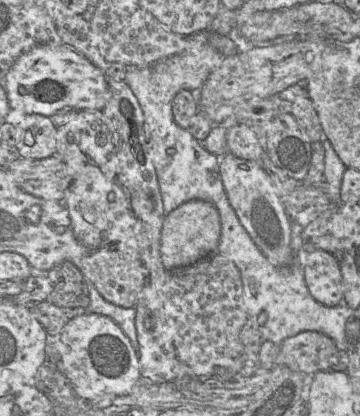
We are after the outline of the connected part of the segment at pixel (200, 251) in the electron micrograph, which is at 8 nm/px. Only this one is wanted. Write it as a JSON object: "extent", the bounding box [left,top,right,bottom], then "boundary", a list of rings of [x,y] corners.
{"extent":[160,199,221,269],"boundary":[[[193,199],[165,215],[160,238],[160,255],[166,269],[183,268],[218,252],[221,236],[220,215],[208,201]]]}

